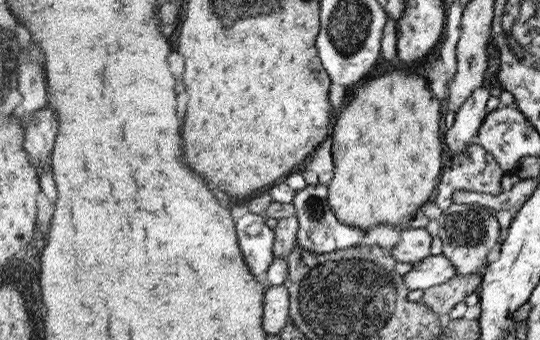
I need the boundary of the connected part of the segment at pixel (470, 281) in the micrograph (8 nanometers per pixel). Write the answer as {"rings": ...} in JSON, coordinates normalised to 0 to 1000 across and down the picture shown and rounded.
{"rings":[[[874,803],[869,806],[869,812],[861,812],[861,806],[844,806],[820,835],[789,847],[776,885],[783,888],[787,900],[794,900],[794,912],[802,912],[815,935],[826,938],[831,918],[835,918],[850,888],[861,888],[861,876],[865,876],[869,865],[887,856],[891,829],[893,812],[887,803]]]}

